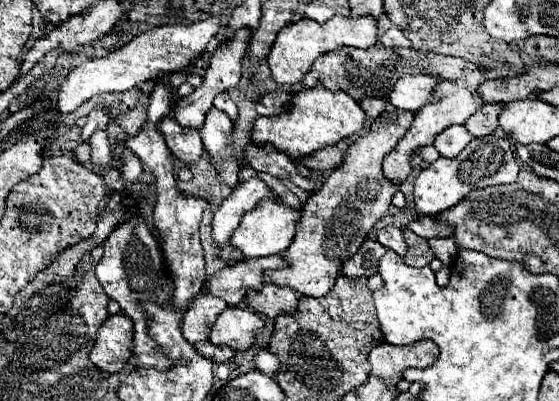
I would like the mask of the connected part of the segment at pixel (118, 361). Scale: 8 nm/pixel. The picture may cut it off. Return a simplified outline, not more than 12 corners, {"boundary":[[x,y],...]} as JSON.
{"boundary":[[111,314],[91,362],[119,372],[133,354],[133,322]]}

